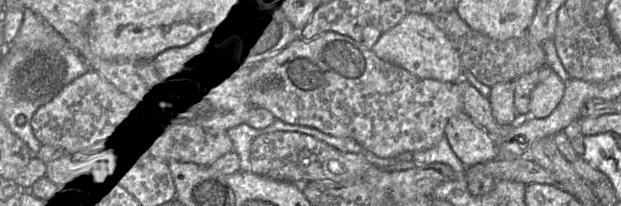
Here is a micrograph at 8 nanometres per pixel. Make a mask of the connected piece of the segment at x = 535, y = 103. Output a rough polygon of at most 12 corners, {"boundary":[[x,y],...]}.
{"boundary":[[547,65],[531,93],[529,115],[546,118],[566,83]]}

